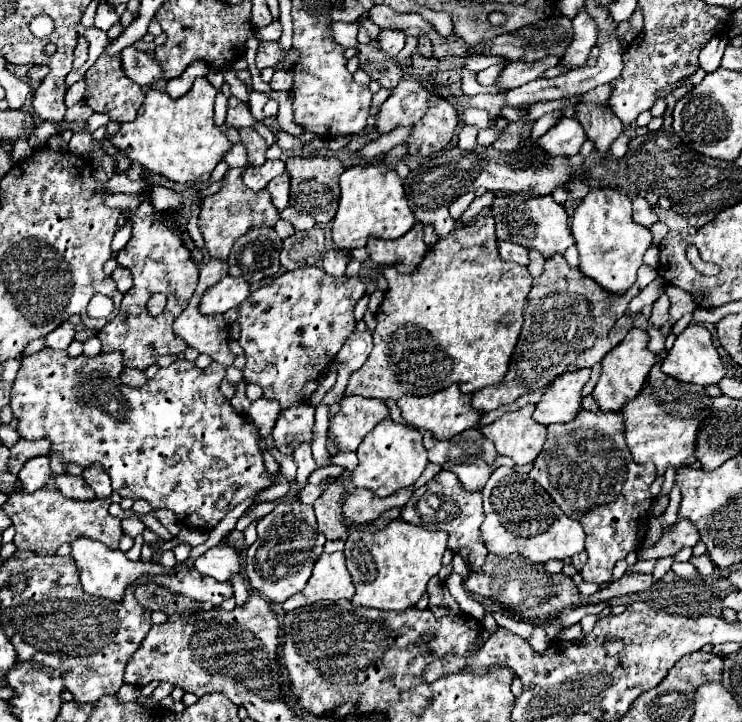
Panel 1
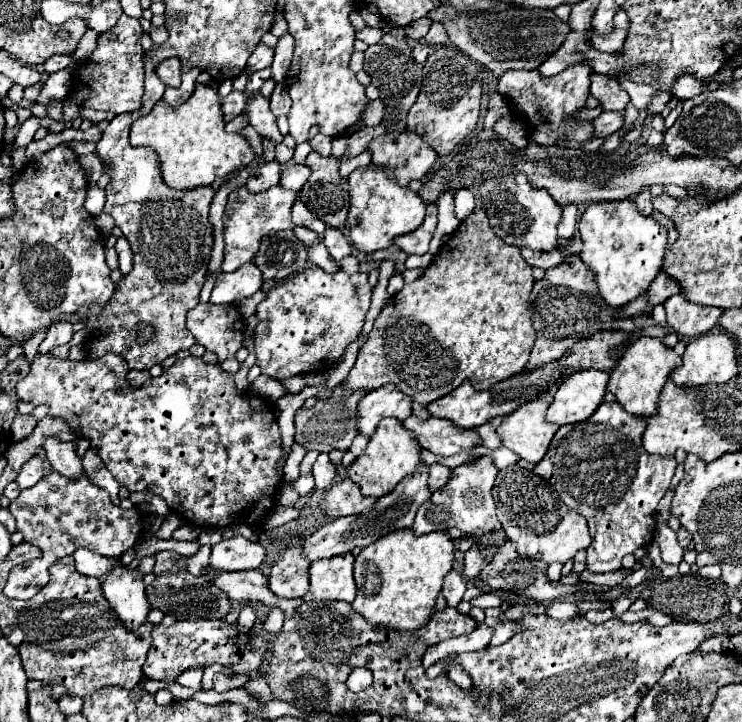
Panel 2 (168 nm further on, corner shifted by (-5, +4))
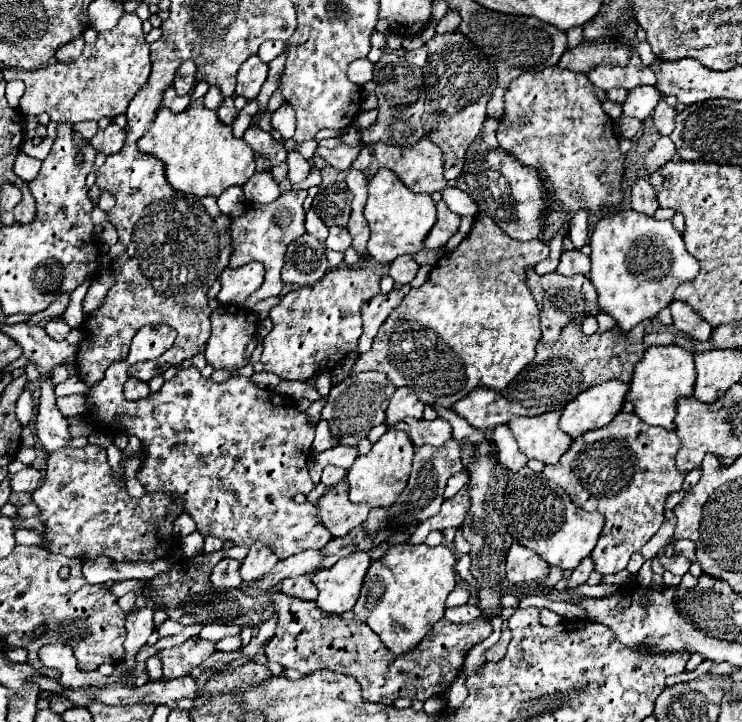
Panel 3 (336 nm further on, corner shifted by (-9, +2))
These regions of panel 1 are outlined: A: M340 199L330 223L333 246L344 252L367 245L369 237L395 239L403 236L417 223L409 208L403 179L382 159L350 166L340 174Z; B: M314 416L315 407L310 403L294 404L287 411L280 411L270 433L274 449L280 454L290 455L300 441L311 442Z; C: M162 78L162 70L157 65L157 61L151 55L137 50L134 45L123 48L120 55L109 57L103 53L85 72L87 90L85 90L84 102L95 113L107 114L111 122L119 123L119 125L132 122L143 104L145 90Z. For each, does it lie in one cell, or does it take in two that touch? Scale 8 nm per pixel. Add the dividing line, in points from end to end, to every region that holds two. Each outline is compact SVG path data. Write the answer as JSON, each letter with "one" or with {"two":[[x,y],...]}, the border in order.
{"A":"one","B":"one","C":{"two":[[120,55],[123,71],[134,82],[145,89]]}}

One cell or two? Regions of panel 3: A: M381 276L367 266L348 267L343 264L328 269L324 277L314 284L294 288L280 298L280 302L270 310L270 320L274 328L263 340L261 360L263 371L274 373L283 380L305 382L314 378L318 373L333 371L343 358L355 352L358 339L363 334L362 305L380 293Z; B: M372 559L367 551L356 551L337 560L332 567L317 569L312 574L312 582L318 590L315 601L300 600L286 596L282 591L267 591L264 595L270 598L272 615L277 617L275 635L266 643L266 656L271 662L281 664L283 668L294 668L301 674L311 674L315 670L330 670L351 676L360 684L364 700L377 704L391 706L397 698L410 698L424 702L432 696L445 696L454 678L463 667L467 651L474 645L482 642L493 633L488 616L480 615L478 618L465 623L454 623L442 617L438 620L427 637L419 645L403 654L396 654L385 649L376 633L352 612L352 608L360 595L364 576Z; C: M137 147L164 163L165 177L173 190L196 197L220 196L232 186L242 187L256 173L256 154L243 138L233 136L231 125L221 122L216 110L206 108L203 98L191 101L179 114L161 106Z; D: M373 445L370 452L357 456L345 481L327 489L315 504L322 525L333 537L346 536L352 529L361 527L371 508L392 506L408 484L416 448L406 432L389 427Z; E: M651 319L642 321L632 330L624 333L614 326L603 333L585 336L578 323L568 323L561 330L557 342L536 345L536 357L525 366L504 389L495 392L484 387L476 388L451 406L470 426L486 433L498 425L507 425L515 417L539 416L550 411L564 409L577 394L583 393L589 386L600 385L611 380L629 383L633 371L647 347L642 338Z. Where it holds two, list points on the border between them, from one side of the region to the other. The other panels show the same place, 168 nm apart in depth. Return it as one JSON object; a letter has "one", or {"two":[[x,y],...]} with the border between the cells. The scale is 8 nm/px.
{"A":"one","B":{"two":[[315,600],[315,603],[325,612],[339,613],[347,610],[351,611]]},"C":"one","D":{"two":[[345,481],[348,485],[349,499],[357,502],[364,501],[370,508]]},"E":"one"}

